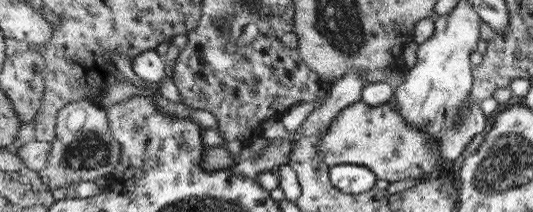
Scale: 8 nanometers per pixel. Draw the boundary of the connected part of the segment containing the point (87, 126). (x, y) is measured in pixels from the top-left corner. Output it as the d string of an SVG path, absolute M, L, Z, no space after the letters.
M80 100L64 106L59 111L55 125L55 139L50 143L50 156L45 168L40 170L40 179L52 191L70 183L96 182L101 177L109 178L120 161L120 143L112 137L106 115L105 102L92 103Z

